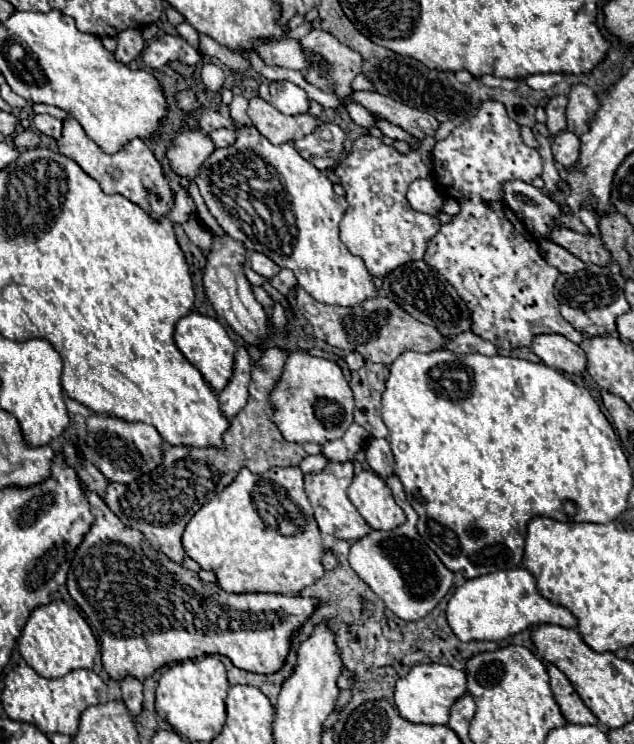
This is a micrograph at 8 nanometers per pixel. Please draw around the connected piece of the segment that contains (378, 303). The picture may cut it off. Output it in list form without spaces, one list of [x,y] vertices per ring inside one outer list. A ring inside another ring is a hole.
[[[297,286],[297,304],[295,304],[297,314],[303,314],[311,324],[313,332],[319,340],[325,340],[327,344],[341,348],[341,350],[355,350],[363,354],[367,362],[379,362],[385,366],[391,366],[405,350],[415,350],[415,352],[435,352],[445,348],[449,342],[449,336],[441,334],[437,328],[427,326],[419,320],[415,320],[411,314],[407,314],[397,302],[393,302],[387,296],[375,296],[365,300],[365,308],[361,306],[331,306],[317,302],[313,296],[309,296],[303,288]]]

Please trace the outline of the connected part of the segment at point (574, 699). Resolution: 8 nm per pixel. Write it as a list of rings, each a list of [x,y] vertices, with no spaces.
[[[547,664],[547,672],[549,672],[549,684],[553,690],[553,696],[559,704],[565,720],[573,722],[573,724],[597,724],[599,720],[583,704],[583,700],[579,698],[579,694],[573,690],[571,682],[567,680],[567,676],[553,664]]]

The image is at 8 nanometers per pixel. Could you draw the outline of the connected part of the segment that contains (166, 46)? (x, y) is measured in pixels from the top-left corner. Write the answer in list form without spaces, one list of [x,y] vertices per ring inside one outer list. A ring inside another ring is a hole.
[[[165,36],[161,40],[151,40],[143,52],[141,52],[143,64],[149,68],[161,68],[171,60],[179,60],[183,64],[197,64],[201,60],[201,54],[189,46],[179,36]]]

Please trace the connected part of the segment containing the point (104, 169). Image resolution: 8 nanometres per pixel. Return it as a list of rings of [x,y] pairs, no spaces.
[[[67,118],[67,120],[63,120],[63,136],[61,136],[61,140],[57,144],[59,144],[59,152],[65,154],[67,158],[75,160],[81,166],[83,172],[87,172],[93,180],[97,180],[105,194],[123,194],[131,202],[139,204],[143,210],[147,210],[155,218],[169,214],[169,210],[173,206],[173,196],[171,196],[169,182],[167,182],[167,178],[165,178],[165,174],[161,170],[161,164],[155,160],[153,152],[149,150],[149,146],[143,140],[133,138],[117,154],[105,154],[83,132],[79,122],[75,122],[73,118]]]

